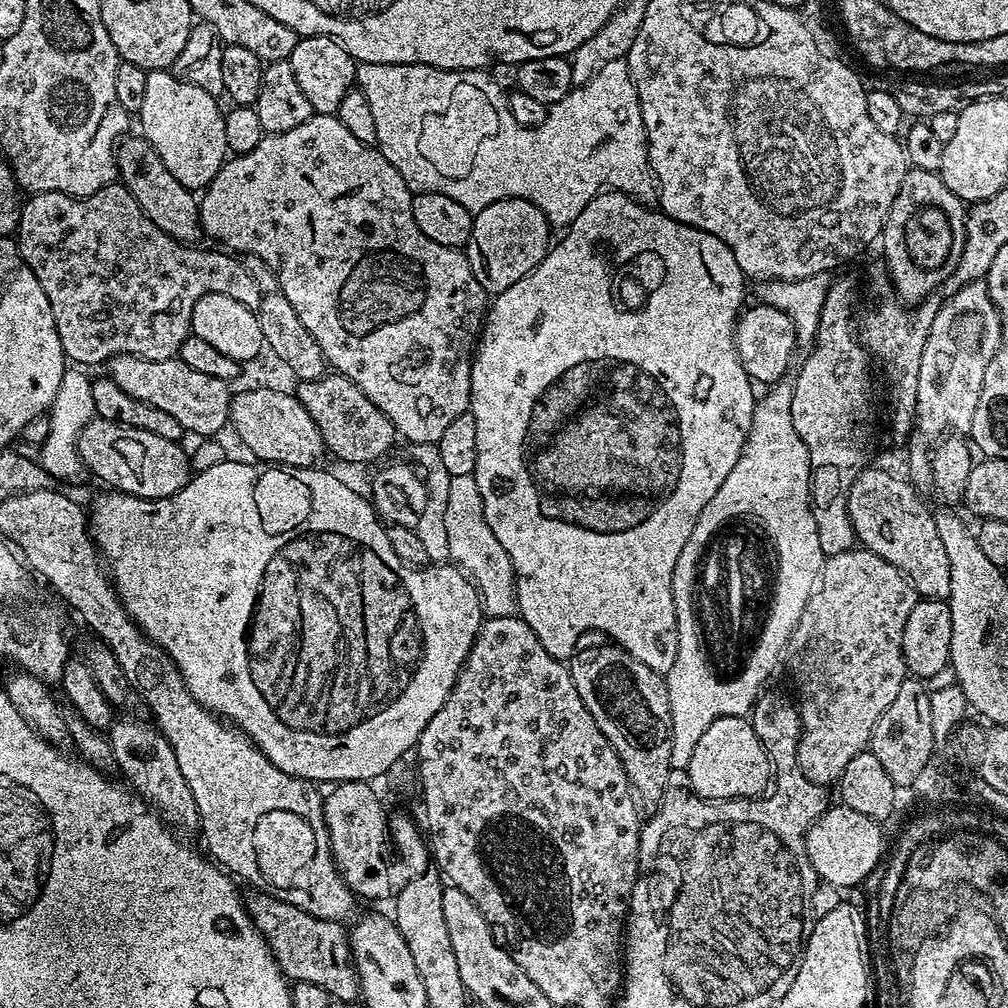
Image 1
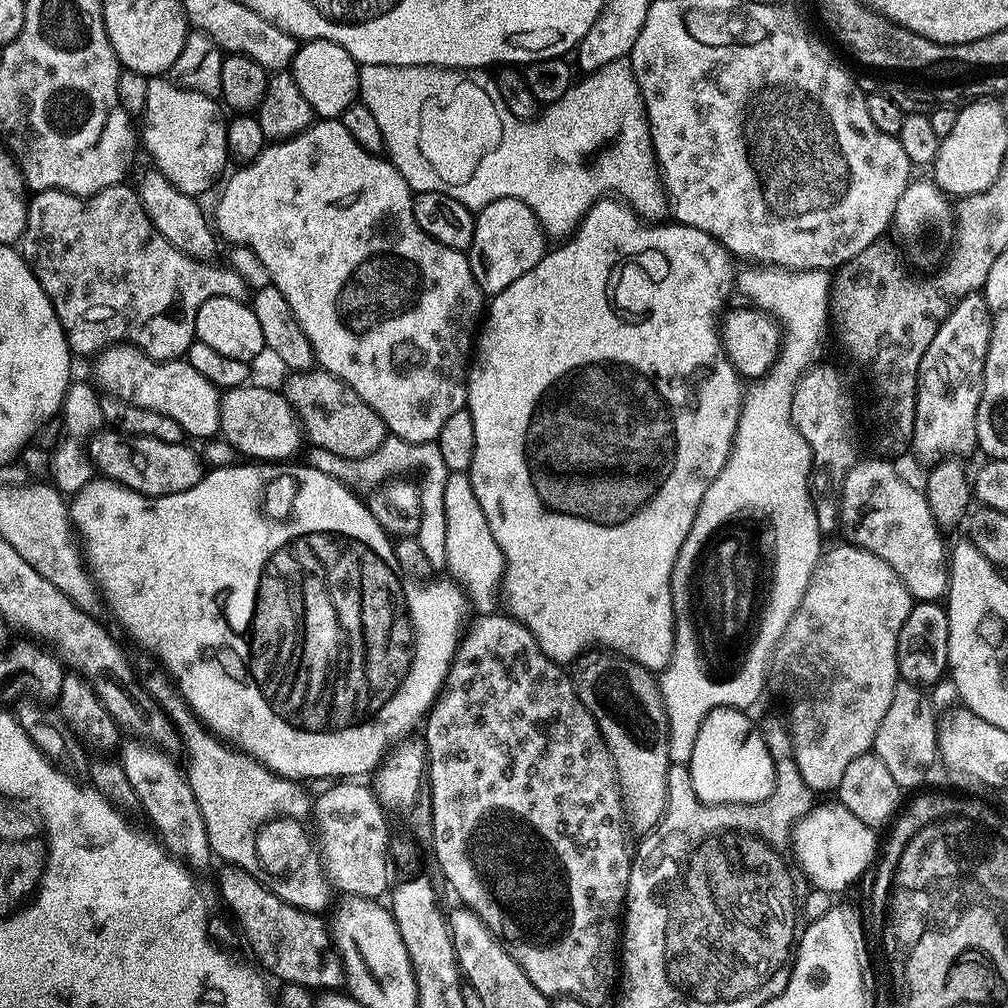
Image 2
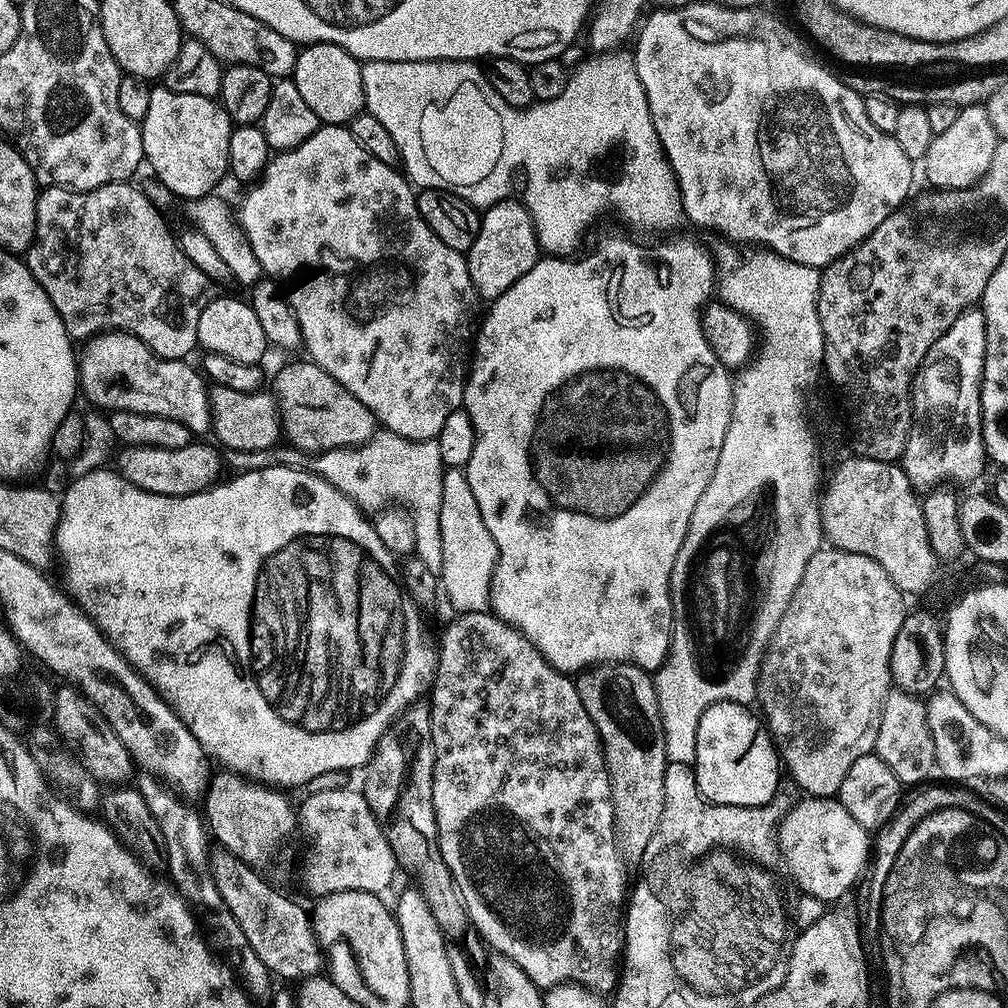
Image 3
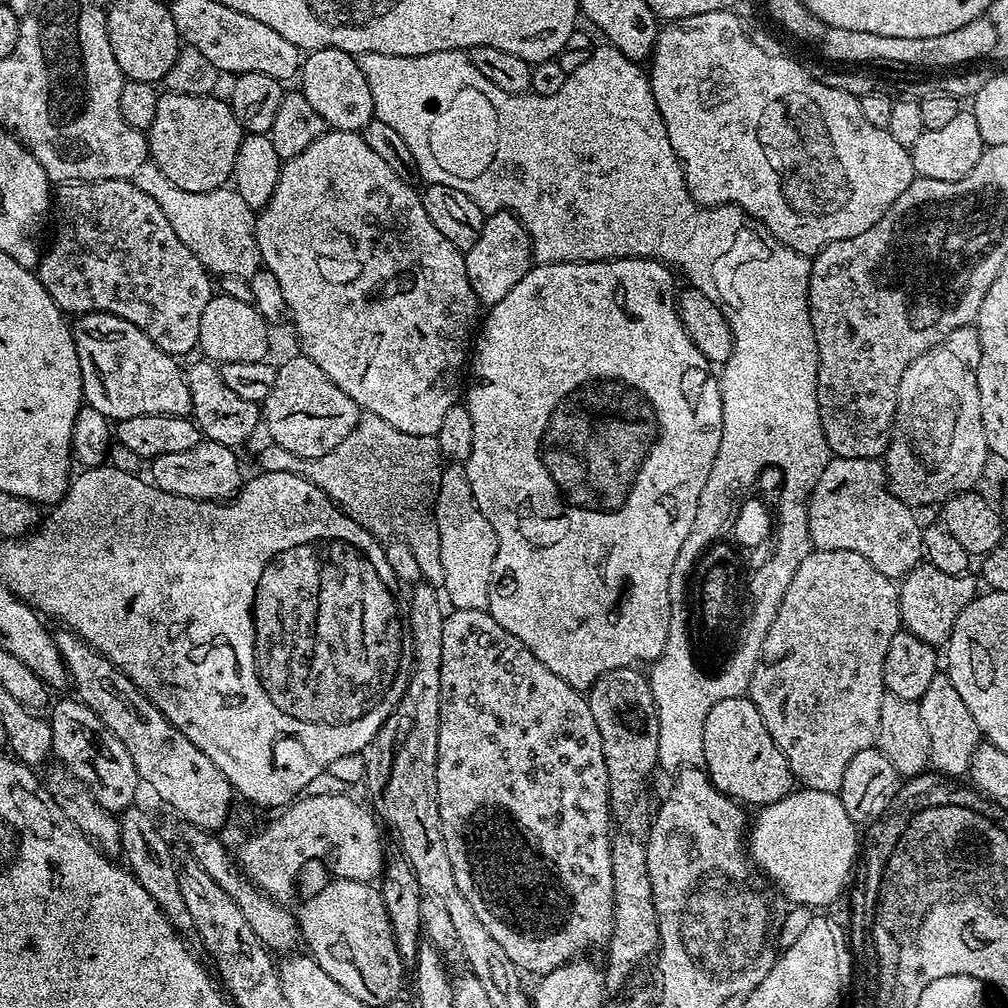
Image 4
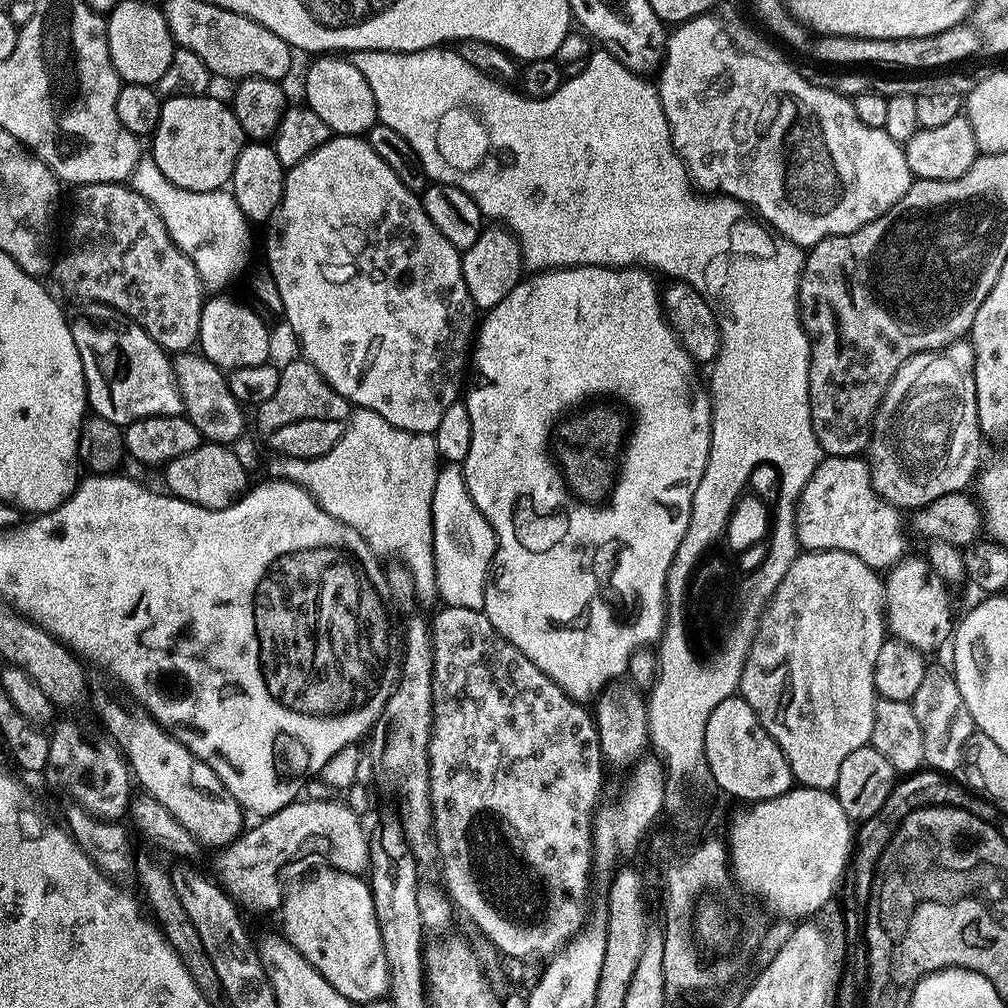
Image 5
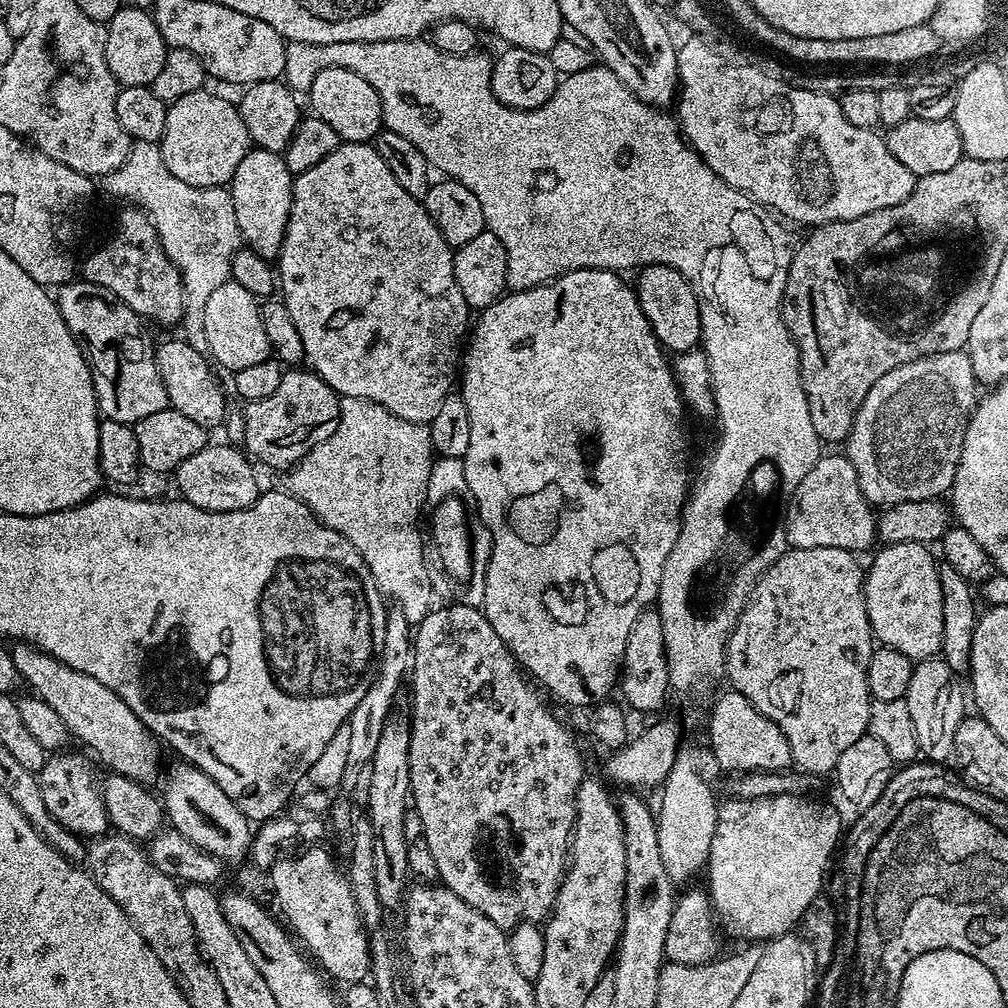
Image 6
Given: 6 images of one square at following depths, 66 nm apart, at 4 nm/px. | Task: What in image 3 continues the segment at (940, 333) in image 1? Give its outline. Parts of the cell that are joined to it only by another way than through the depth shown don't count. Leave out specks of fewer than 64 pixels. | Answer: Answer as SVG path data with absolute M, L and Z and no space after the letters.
M973 306L964 312L930 346L924 363L912 380L910 395L912 397L912 429L908 432L908 441L904 446L902 467L904 474L913 489L936 490L947 480L956 484L968 484L976 480L984 472L986 453L984 451L984 435L980 421L980 378L984 374L984 355L986 354L986 326L984 314L979 307Z

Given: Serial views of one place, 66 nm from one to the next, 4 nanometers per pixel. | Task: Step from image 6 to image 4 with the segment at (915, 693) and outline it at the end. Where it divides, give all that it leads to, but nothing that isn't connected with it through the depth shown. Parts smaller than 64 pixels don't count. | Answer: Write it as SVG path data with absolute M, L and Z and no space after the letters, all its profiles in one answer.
M938 674L932 679L918 703L926 734L930 734L931 767L946 776L963 777L963 772L965 775L969 771L976 745L982 740L981 730L974 722L974 714L966 710L966 702L962 702L958 690L954 690L954 682L946 674Z

